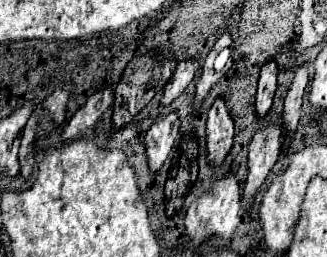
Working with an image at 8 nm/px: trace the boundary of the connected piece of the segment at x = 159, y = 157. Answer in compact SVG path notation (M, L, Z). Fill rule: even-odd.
M174 110L172 114L162 116L160 120L156 120L144 138L144 146L146 146L146 154L148 154L148 166L150 170L160 170L160 166L164 164L166 156L170 154L176 138L180 132L180 120L178 120L178 110Z

